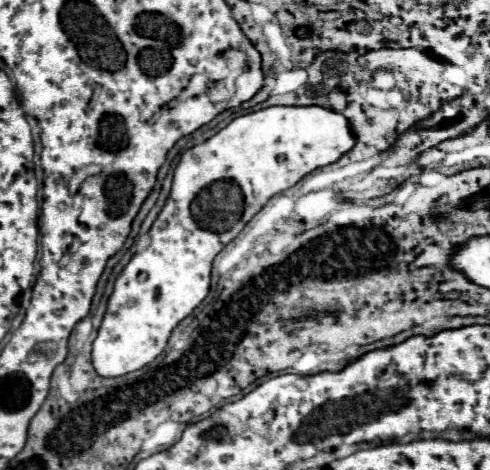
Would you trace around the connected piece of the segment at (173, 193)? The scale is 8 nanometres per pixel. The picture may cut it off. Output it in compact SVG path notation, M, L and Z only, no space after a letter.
M315 105L270 106L234 118L216 136L186 150L174 172L166 206L150 228L150 246L134 254L116 278L102 326L92 344L94 370L104 378L116 378L150 364L166 348L174 326L178 326L208 296L210 268L216 254L242 232L274 194L292 188L312 170L338 162L342 154L354 148L354 144L356 134L348 126L346 116L334 110Z

